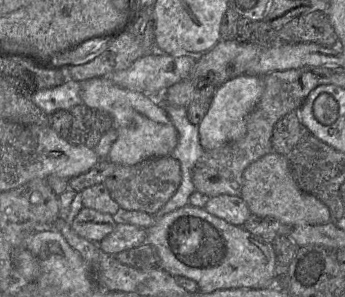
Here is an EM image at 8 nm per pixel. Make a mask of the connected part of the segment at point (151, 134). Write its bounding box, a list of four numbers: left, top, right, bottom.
[81,77,178,165]

